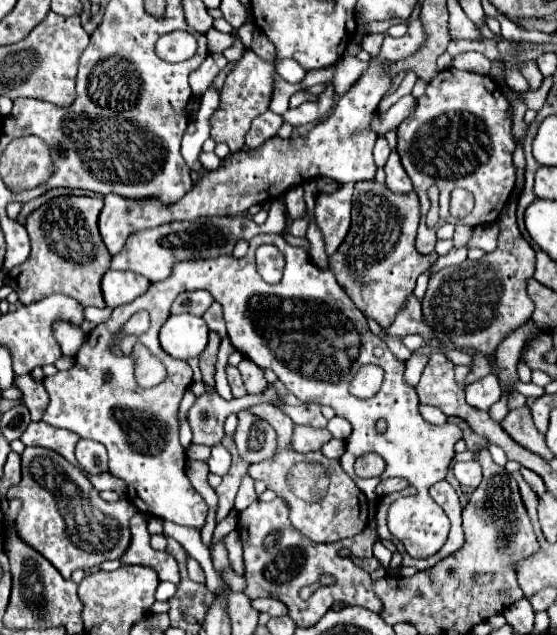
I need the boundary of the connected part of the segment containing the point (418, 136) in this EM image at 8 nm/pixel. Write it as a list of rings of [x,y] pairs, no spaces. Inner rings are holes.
[[[446,69],[428,83],[426,93],[416,103],[416,111],[398,125],[398,153],[420,199],[420,225],[416,233],[418,253],[432,253],[436,243],[436,229],[426,227],[426,213],[430,209],[426,191],[430,185],[438,185],[440,189],[440,225],[460,223],[476,227],[498,219],[516,183],[512,165],[516,143],[508,107],[508,99],[488,75]],[[456,187],[464,187],[476,199],[474,211],[460,221],[448,213],[450,193]]]

